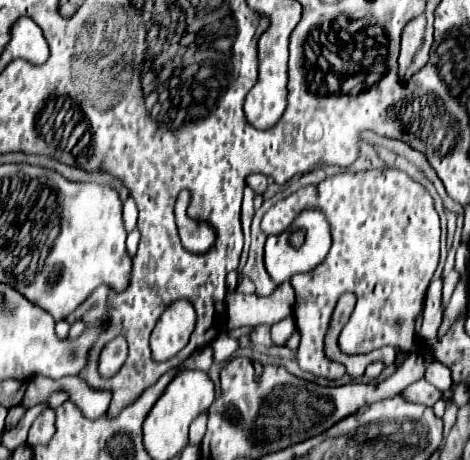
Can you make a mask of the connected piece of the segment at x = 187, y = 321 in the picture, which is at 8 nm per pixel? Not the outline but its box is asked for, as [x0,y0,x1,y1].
[151,300,195,362]

